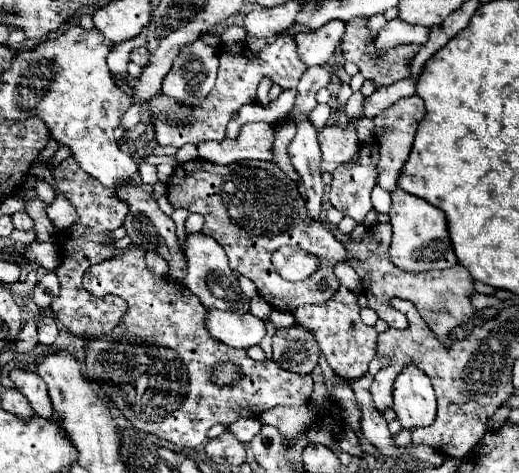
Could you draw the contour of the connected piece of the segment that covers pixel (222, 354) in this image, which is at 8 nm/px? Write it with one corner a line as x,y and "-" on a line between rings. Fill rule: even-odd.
126,249
124,253
114,255
114,259
106,259
86,269
84,273
84,289
92,295
118,295
128,303
128,311
110,333
86,337
86,377
102,385
106,397
120,409
120,413
132,423
136,431
144,431
156,435
158,439
166,439
182,449
196,449
206,441
206,433
212,425
220,423
228,427
240,417
258,417
260,413
276,407
276,405
302,405
310,401
312,377
294,375
290,371
282,371
274,361
254,361
246,355
244,349
232,349
224,343
212,339
204,327
206,307
202,307
200,299
182,283
172,281
168,277
154,275
144,263
144,251
-
222,361
236,363
244,375
240,383
234,387
216,387
210,379
214,375
214,365

